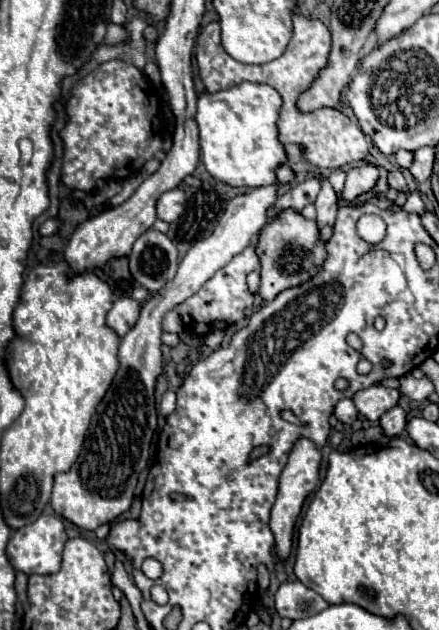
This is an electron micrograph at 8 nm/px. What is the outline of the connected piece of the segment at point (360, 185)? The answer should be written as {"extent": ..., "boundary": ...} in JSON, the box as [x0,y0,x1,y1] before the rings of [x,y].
{"extent":[342,163,378,201],"boundary":[[[362,163],[360,167],[354,167],[346,175],[346,185],[342,189],[342,197],[346,201],[356,199],[358,195],[370,191],[378,179],[378,167],[370,163]]]}

